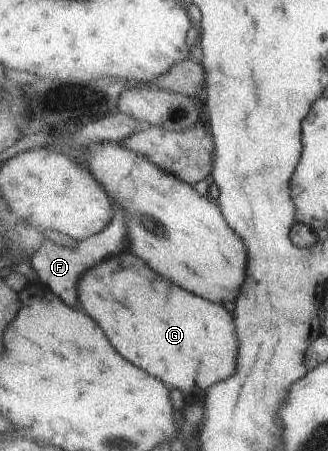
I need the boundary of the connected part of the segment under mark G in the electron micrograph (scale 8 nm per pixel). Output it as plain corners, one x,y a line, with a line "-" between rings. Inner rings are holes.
121,254
107,262
87,269
80,278
79,298
83,298
83,308
91,318
103,326
107,338
111,338
113,346
125,358
131,358
139,368
155,374
161,382
167,382
171,390
181,390
187,398
195,398
195,402
205,398
205,392
227,378
231,378
237,370
237,354
239,354
239,340
235,332
233,314
227,312
225,306
199,298
177,284
165,280
157,272
153,272
141,258
133,254

